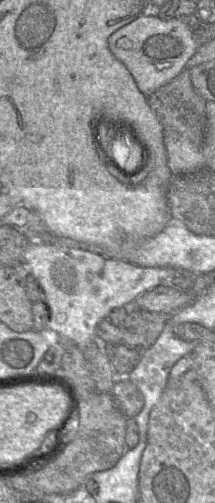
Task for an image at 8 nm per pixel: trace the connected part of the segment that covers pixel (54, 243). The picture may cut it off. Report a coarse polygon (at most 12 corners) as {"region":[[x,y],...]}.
{"region":[[58,239],[27,242],[24,269],[48,335],[81,349],[112,310],[181,272]]}

